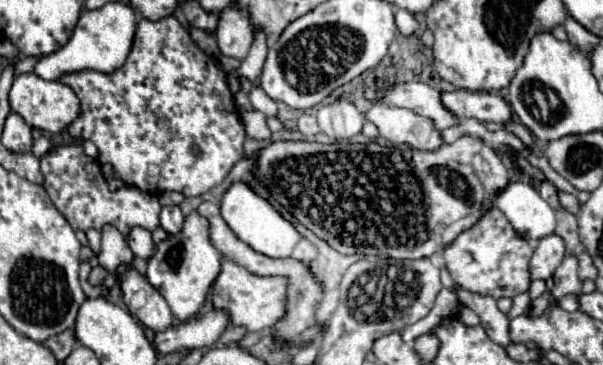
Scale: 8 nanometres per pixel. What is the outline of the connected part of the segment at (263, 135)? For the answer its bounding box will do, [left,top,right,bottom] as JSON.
[240,109,272,141]

